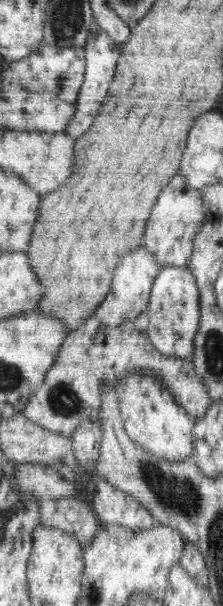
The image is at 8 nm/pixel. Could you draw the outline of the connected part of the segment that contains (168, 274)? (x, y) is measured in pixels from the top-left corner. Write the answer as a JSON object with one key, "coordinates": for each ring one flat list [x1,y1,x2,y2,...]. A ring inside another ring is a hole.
{"coordinates":[[164,267,154,279,149,303,146,308,149,318,147,334,158,351,192,361,195,334,199,330,199,290,195,277,186,267]]}

